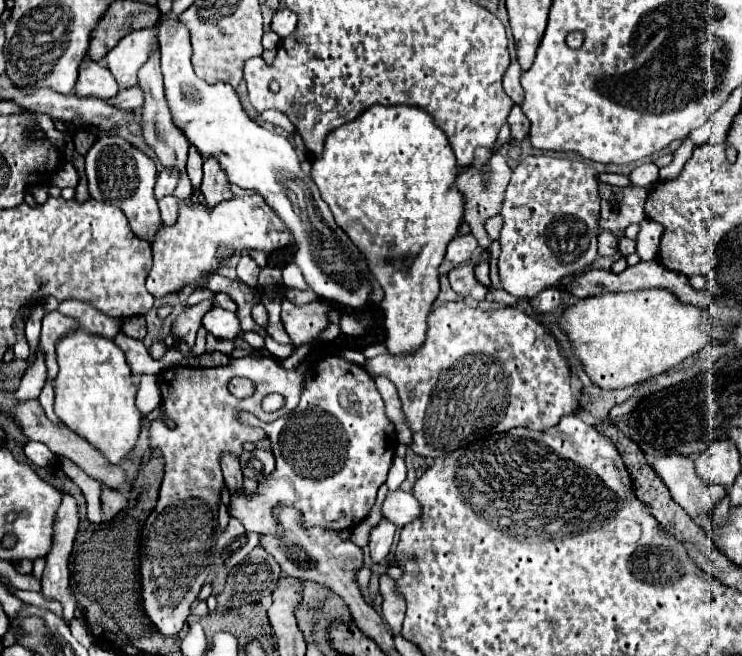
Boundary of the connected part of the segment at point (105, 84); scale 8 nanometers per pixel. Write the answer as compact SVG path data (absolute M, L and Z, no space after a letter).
M89 56L83 58L79 66L79 78L75 84L77 96L99 96L99 98L113 98L117 96L119 86L109 72L109 68L99 62L93 62Z

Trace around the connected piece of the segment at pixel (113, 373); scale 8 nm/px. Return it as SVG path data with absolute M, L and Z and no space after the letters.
M75 328L57 340L59 374L53 380L55 414L61 422L101 450L111 464L121 462L137 444L141 412L135 408L135 384L123 350L105 336Z

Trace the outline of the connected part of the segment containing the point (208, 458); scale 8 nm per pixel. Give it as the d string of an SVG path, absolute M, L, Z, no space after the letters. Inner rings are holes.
M271 356L263 358L237 358L231 360L227 366L217 368L167 368L159 374L159 388L161 388L161 412L165 418L157 418L151 422L149 428L149 448L151 452L159 452L165 460L165 476L159 490L157 506L153 508L151 516L145 522L145 530L141 536L141 584L143 584L143 606L149 616L149 620L163 632L163 634L179 634L183 628L185 618L189 616L191 604L197 600L199 590L203 582L207 580L213 564L213 548L215 548L215 536L217 536L217 514L219 514L219 502L221 502L221 490L225 486L223 472L221 472L221 456L225 452L233 456L241 456L245 442L259 442L265 438L265 432L261 428L243 426L235 418L235 410L249 410L263 422L273 422L279 416L285 416L299 404L299 396L303 392L303 372L299 370L285 370L281 364L277 364ZM231 378L249 378L255 384L255 392L249 398L235 398L227 384ZM269 392L279 392L285 396L285 406L277 412L263 412L261 410L261 398Z

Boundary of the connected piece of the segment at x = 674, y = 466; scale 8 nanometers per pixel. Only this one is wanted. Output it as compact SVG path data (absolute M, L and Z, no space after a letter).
M659 456L653 460L651 468L657 476L661 476L663 484L671 492L671 498L693 518L705 516L725 494L723 486L709 486L699 480L691 456Z

